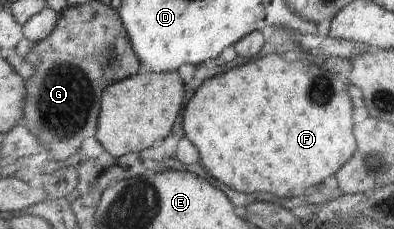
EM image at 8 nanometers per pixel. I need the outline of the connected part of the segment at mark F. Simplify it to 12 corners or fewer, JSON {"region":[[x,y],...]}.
{"region":[[272,53],[181,128],[235,192],[295,198],[356,146],[345,84]]}

